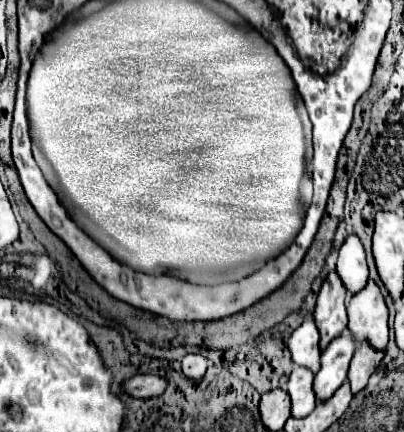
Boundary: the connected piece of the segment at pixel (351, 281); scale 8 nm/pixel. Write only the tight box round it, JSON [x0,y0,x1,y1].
[337,234,369,294]

